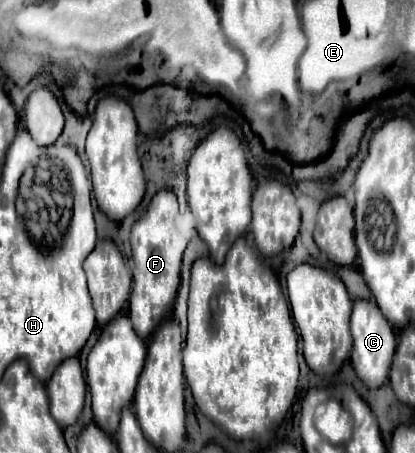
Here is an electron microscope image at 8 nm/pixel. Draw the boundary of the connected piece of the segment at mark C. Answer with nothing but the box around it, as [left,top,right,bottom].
[351,300,395,388]

